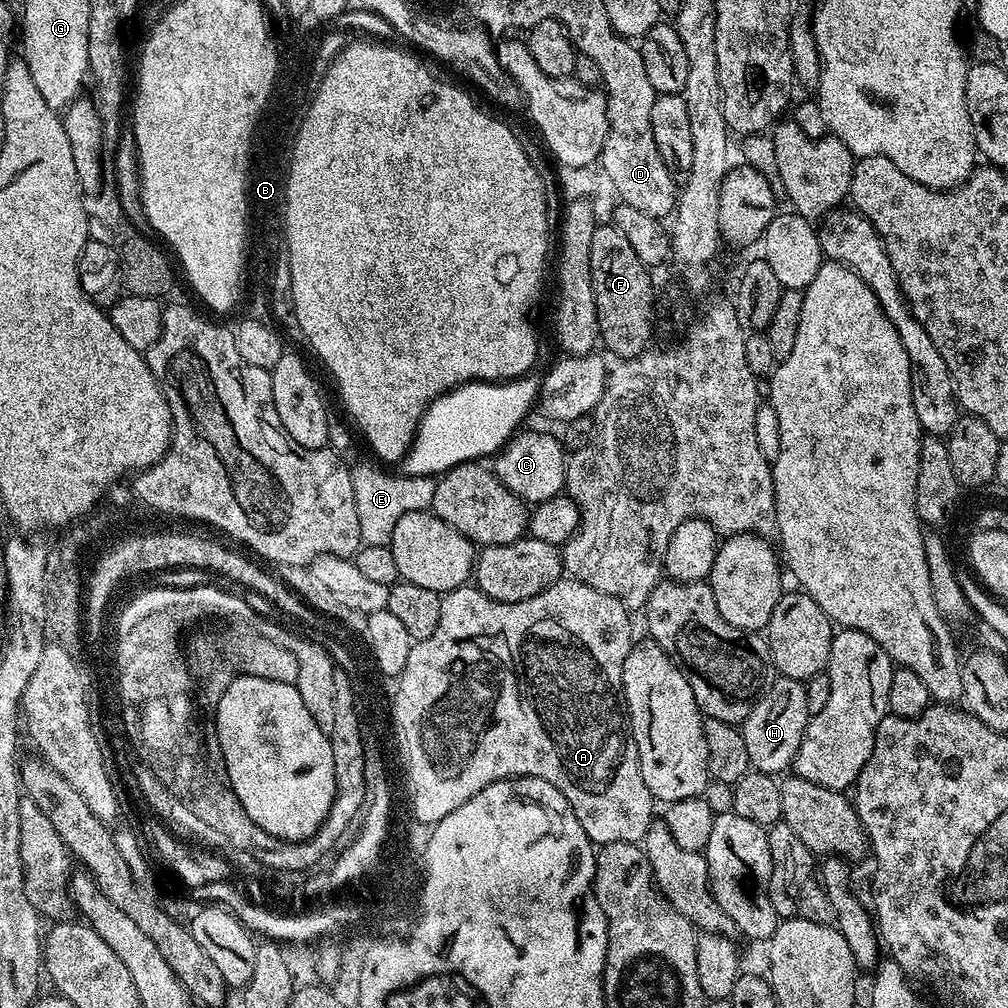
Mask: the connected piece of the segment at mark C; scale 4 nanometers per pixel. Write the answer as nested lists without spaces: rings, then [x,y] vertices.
[[[520,430],[496,452],[490,467],[497,478],[509,490],[524,501],[525,505],[535,506],[565,491],[564,470],[566,451],[548,432],[524,432]]]

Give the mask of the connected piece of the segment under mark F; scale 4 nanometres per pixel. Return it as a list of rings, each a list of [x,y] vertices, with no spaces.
[[[600,222],[597,223],[596,229],[594,230],[594,242],[590,242],[590,278],[592,279],[592,285],[594,286],[594,302],[598,306],[598,326],[600,327],[600,338],[603,347],[608,347],[614,355],[620,356],[616,358],[631,358],[638,356],[640,351],[647,346],[652,336],[654,335],[654,316],[652,314],[657,309],[657,295],[655,289],[651,288],[648,282],[648,276],[650,274],[649,265],[642,262],[642,258],[638,258],[638,254],[634,254],[634,249],[630,247],[630,242],[622,234],[622,230],[618,230],[615,224],[611,222]]]

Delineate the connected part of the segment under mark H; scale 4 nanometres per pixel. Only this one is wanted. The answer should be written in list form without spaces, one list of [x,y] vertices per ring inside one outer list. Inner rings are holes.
[[[788,676],[773,679],[772,685],[760,695],[742,725],[746,754],[750,754],[752,768],[769,774],[787,773],[798,754],[798,746],[802,746],[809,719],[804,684]]]

